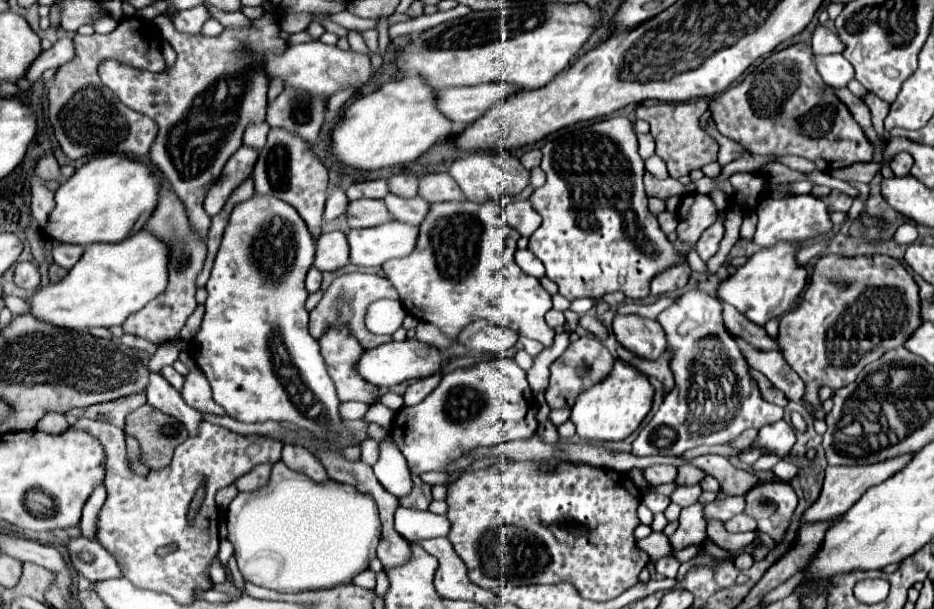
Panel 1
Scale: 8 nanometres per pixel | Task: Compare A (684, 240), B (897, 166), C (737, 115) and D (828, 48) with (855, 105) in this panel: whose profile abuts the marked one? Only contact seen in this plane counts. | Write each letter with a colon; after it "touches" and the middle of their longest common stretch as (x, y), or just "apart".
A: apart
B: apart
C: touches (851, 113)
D: apart

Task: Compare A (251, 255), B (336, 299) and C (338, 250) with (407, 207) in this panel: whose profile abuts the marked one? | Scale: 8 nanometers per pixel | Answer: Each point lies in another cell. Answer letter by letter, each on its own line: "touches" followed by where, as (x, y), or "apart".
A: apart
B: apart
C: apart

